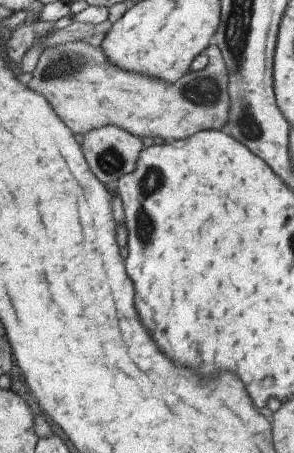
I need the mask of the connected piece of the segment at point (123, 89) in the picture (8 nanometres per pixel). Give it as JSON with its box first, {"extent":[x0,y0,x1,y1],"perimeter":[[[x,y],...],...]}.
{"extent":[28,40,230,142],"perimeter":[[[74,40],[42,50],[28,88],[34,88],[56,108],[56,116],[72,128],[72,134],[82,135],[110,124],[141,140],[148,137],[171,142],[196,132],[221,129],[226,116],[230,116],[224,56],[213,43],[203,54],[207,57],[204,68],[187,71],[176,82],[166,84],[154,76],[120,70],[106,60],[100,46]]]}

